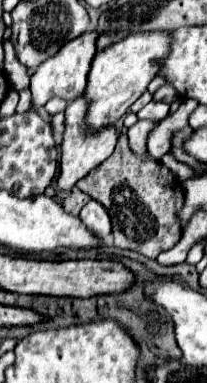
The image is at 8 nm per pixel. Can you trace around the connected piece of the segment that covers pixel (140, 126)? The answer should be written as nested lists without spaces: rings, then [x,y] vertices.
[[[138,121],[136,125],[132,125],[128,129],[128,139],[130,139],[130,149],[136,153],[136,157],[140,159],[150,159],[150,151],[148,151],[148,135],[150,131],[156,127],[156,121]]]

